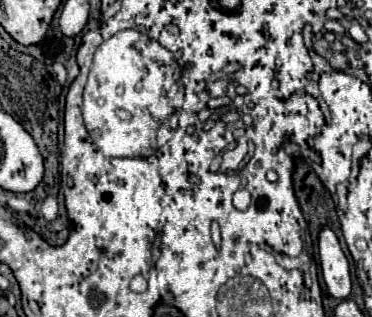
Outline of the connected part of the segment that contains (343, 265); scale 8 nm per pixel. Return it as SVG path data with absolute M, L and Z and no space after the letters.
M328 226L320 228L318 252L320 252L322 278L326 282L330 296L340 298L340 300L348 298L350 288L352 288L349 263L342 248L340 248L336 234Z

